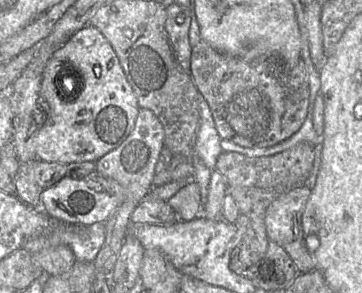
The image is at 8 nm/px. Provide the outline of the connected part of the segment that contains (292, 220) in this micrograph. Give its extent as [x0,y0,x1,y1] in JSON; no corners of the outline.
[265,186,316,273]

